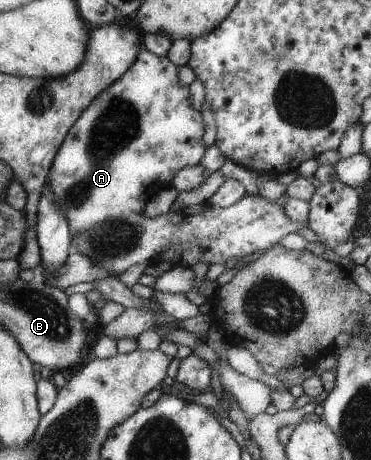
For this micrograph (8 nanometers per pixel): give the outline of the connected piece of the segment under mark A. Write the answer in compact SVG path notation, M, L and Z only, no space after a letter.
M140 47L134 63L80 113L66 132L54 159L46 183L54 205L64 213L70 237L108 219L122 219L126 213L142 213L144 204L161 189L170 187L170 179L184 166L195 166L204 155L201 114L188 101L188 86L178 81L176 67L165 56L156 56Z

